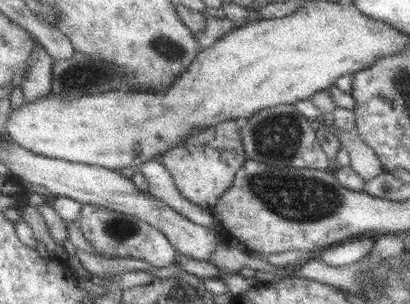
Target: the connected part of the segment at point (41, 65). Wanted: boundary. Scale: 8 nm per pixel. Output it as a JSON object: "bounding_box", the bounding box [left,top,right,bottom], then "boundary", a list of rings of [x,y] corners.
{"bounding_box":[22,38,57,102],"boundary":[[[37,38],[37,54],[33,56],[31,71],[22,87],[25,93],[25,102],[38,102],[45,96],[52,95],[55,86],[53,70],[57,61],[57,58],[54,58]]]}

